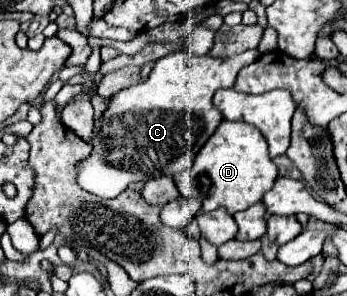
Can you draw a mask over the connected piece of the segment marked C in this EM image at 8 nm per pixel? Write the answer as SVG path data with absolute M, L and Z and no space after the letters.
M257 49L245 51L235 57L195 57L187 51L177 51L155 61L151 75L133 87L127 87L107 99L107 109L93 123L93 147L87 159L77 167L77 183L101 197L111 199L127 189L133 181L149 181L163 175L177 175L191 167L203 143L213 135L221 121L213 109L211 97L217 89L233 87L241 67L251 65L259 57Z

